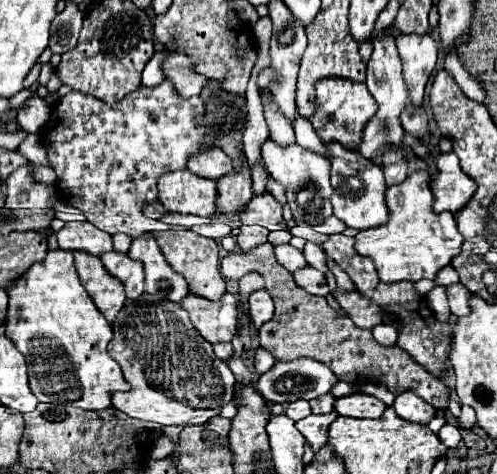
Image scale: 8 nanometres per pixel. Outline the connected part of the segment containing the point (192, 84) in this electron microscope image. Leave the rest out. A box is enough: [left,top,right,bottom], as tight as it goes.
[162,53,206,99]

